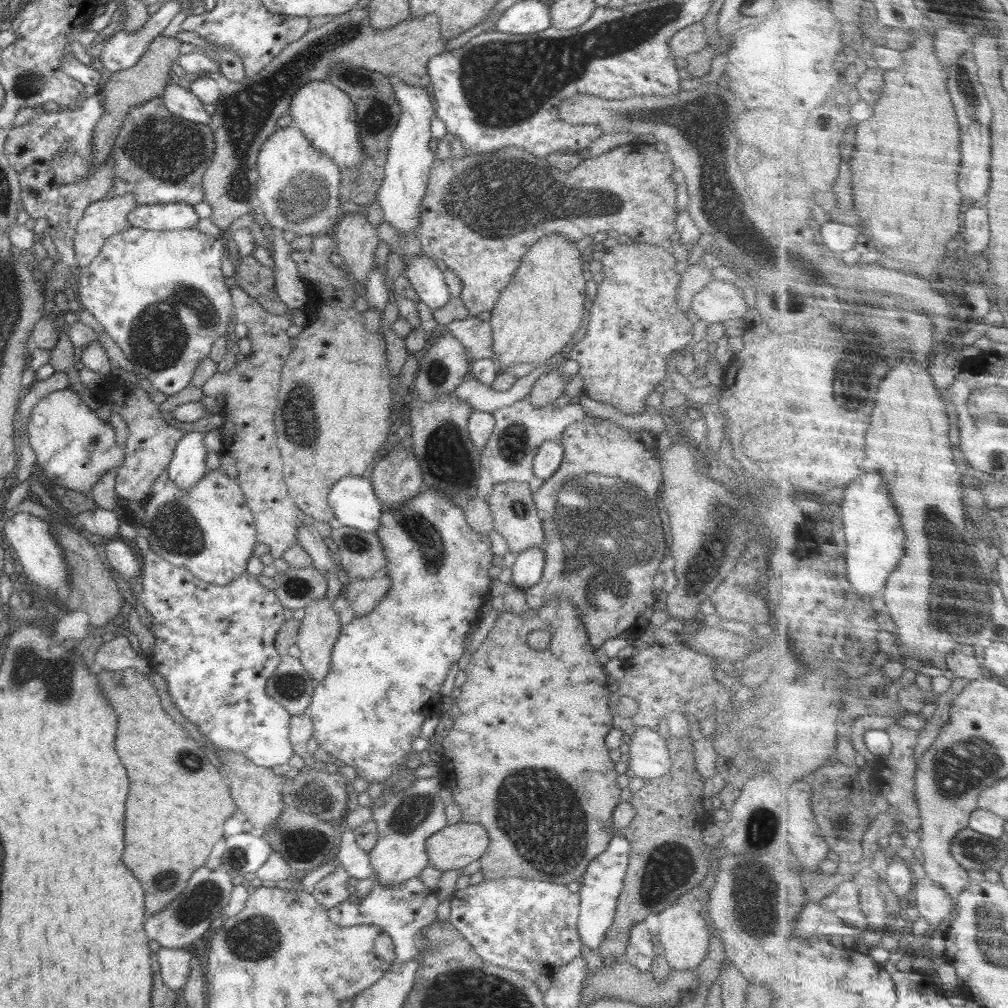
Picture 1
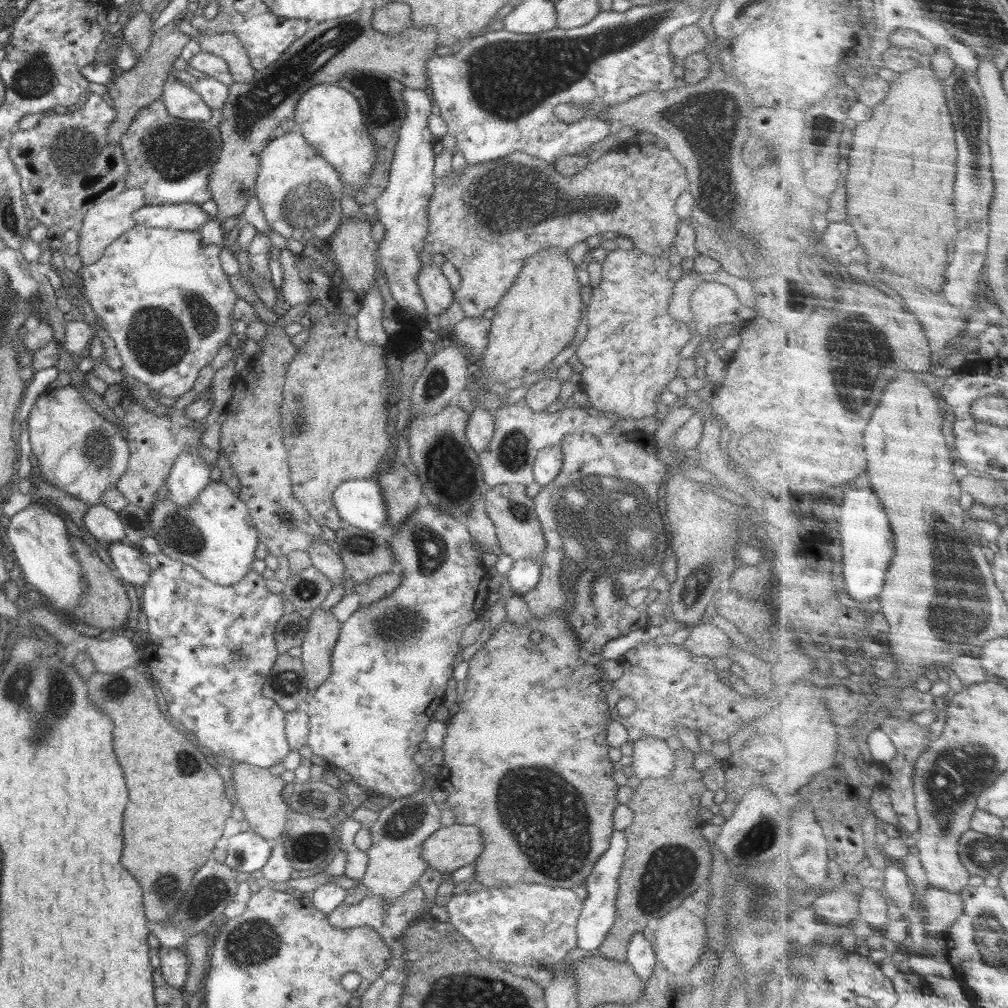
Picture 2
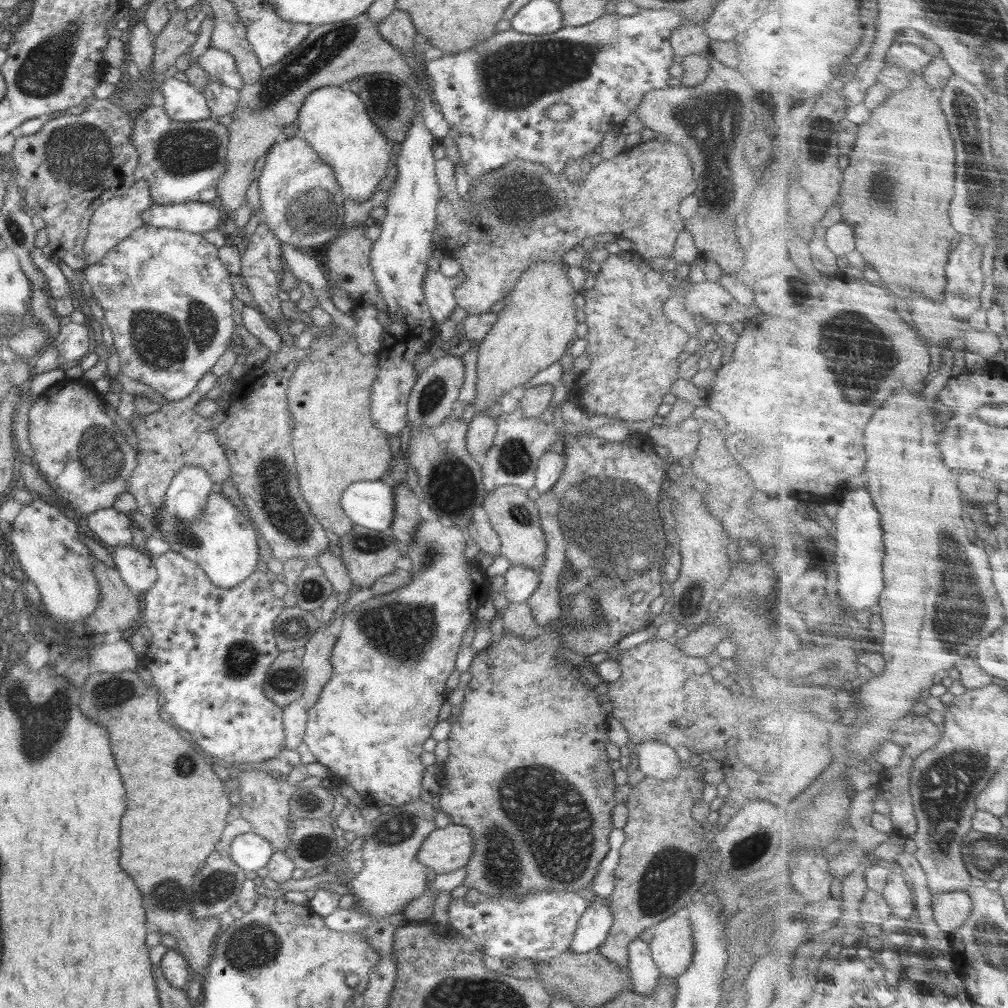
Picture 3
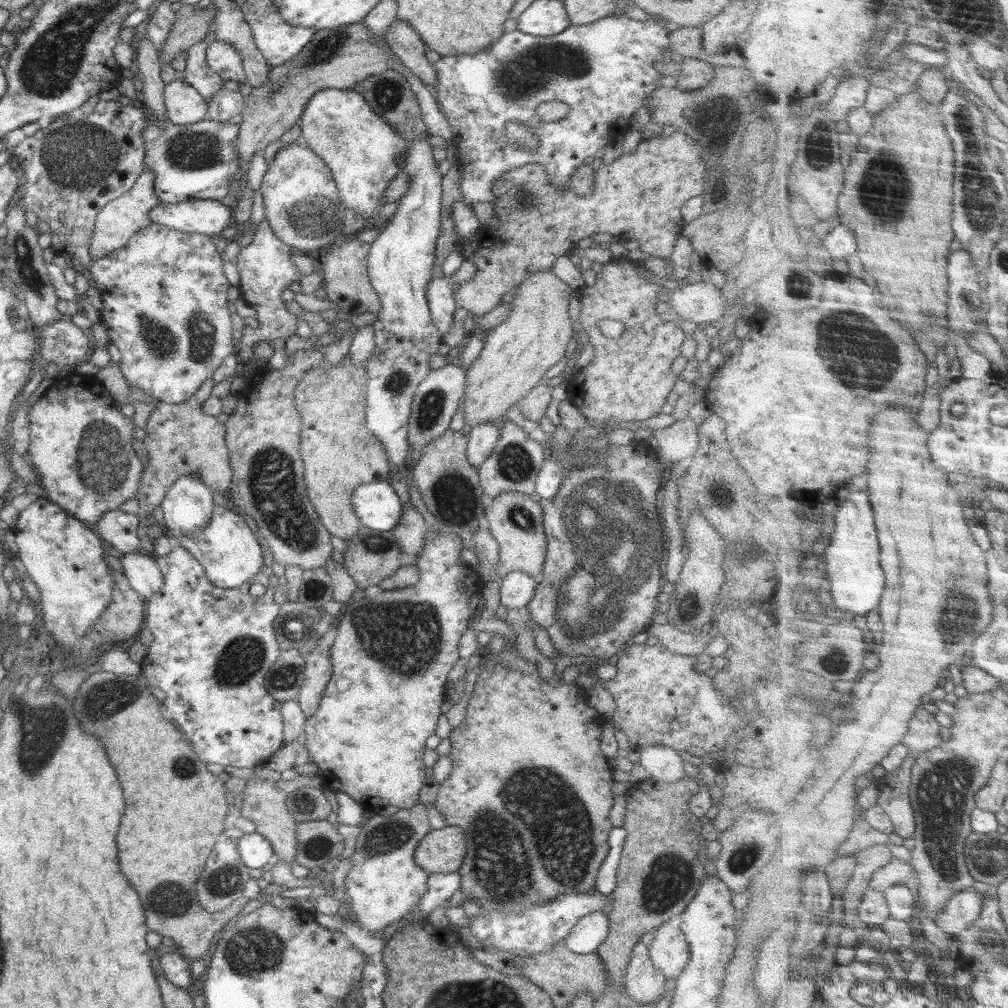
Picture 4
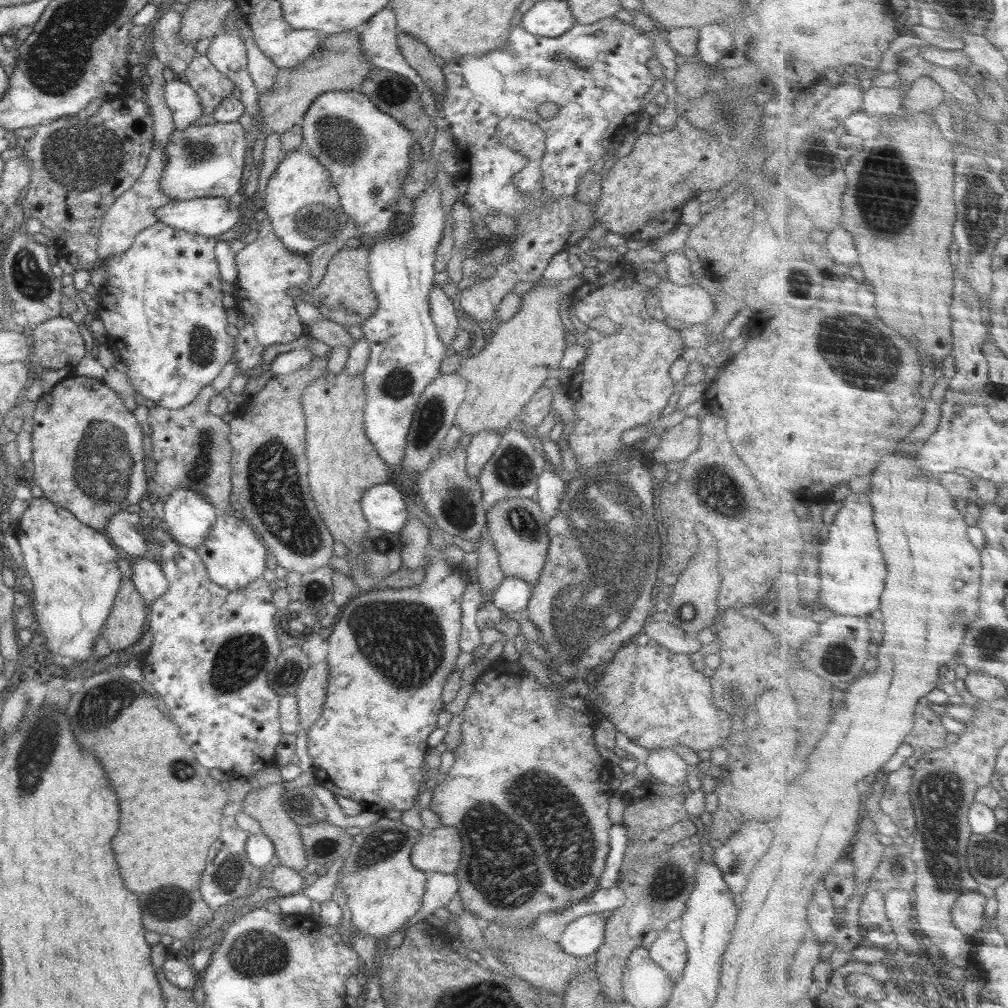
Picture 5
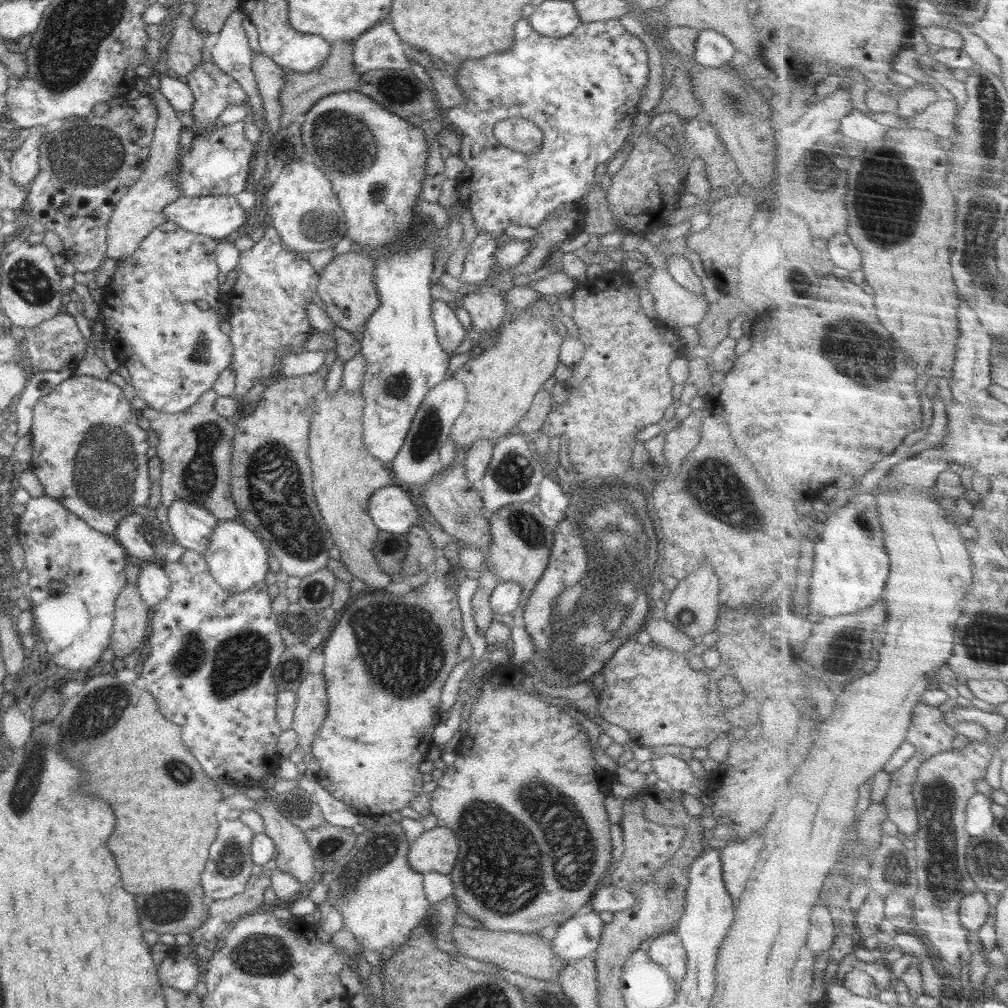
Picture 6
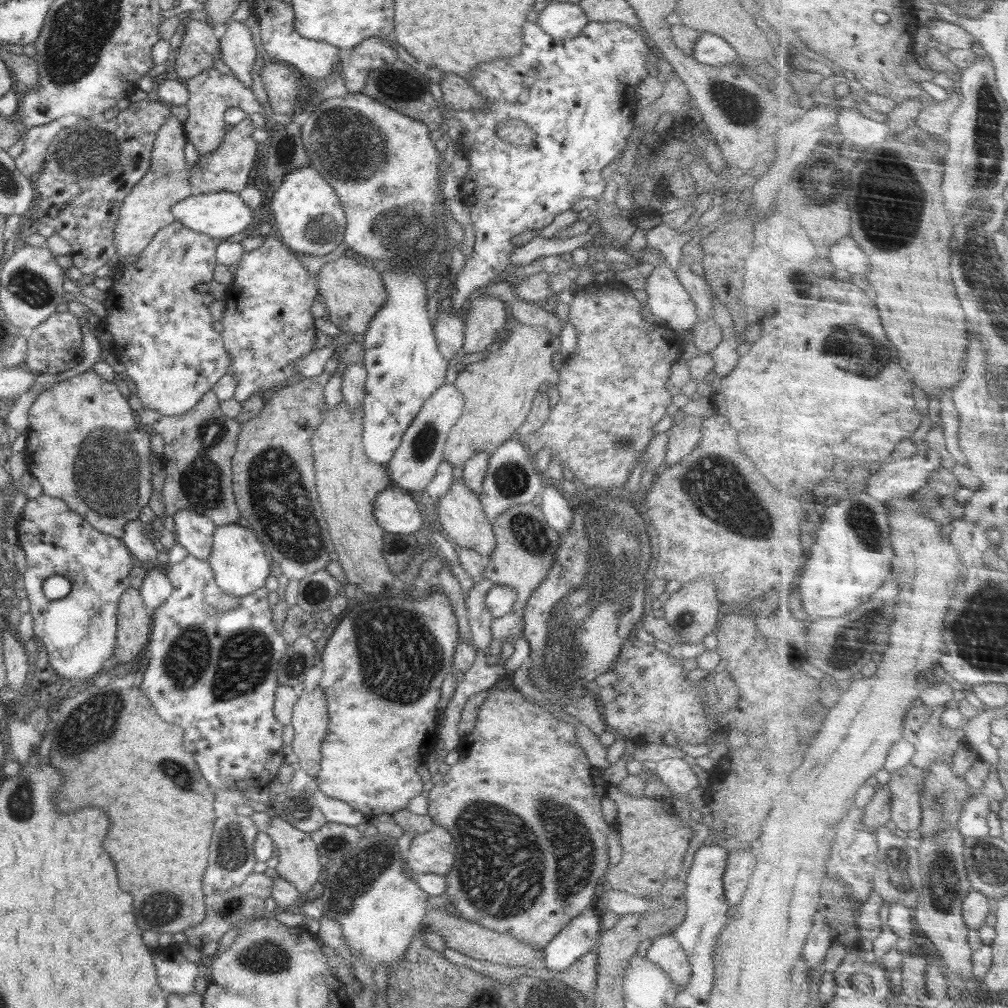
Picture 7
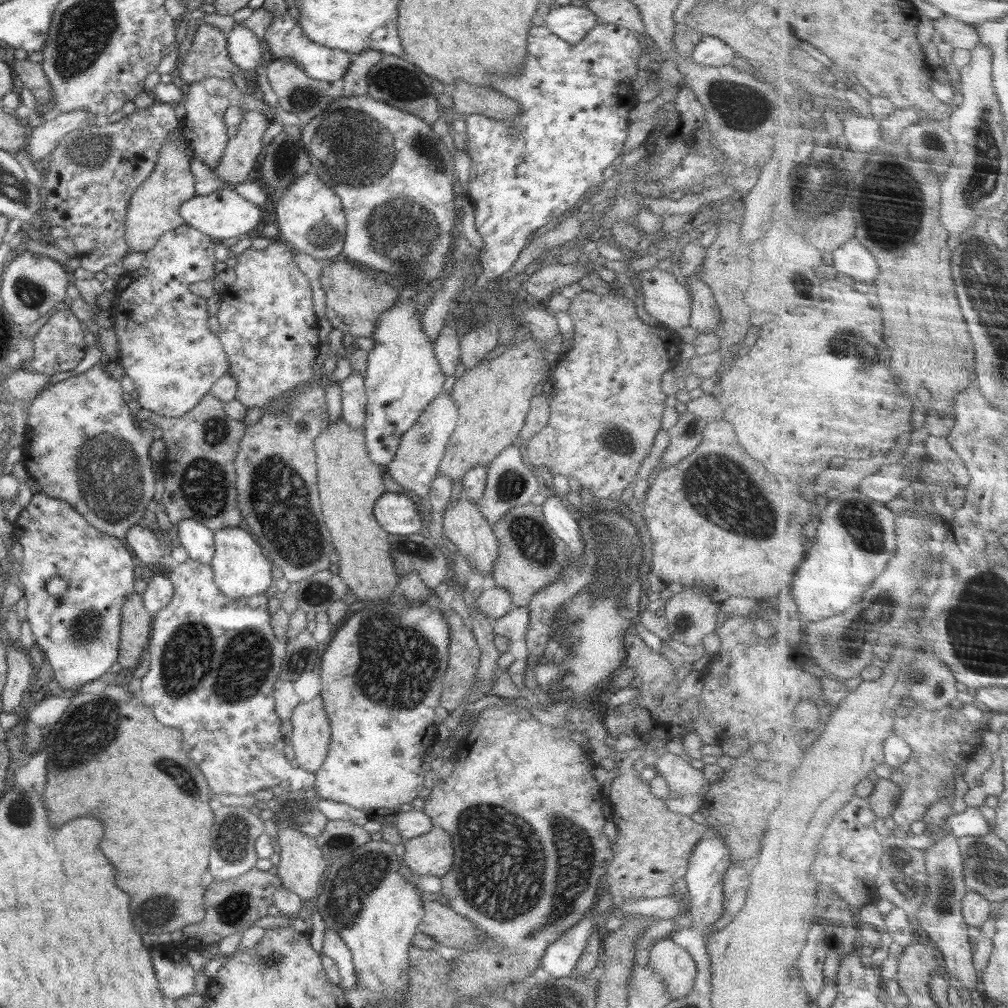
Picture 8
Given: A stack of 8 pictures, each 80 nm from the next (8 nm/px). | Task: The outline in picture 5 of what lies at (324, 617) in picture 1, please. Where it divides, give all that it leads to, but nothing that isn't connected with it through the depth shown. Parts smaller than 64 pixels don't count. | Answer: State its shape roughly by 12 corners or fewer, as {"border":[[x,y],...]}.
{"border":[[327,659],[312,663],[296,694],[306,731],[320,719],[327,696]]}

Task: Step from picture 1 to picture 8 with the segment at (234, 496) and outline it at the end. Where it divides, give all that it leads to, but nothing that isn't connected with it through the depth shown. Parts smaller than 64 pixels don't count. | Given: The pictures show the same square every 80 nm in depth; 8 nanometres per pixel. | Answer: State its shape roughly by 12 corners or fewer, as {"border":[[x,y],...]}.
{"border":[[242,526],[213,532],[216,587],[238,600],[264,594],[272,563]]}

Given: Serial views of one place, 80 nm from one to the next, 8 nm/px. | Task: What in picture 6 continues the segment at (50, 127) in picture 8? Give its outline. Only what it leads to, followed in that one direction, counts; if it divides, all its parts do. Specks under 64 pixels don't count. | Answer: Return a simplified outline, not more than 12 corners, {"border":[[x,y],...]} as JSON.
{"border":[[45,133],[25,134],[10,159],[11,179],[27,186],[39,171]]}

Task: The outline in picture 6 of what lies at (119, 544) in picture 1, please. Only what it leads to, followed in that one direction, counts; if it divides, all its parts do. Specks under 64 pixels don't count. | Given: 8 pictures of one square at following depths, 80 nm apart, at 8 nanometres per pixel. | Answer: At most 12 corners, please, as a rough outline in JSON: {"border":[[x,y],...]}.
{"border":[[140,563],[137,588],[151,608],[168,596],[171,582],[161,563]]}

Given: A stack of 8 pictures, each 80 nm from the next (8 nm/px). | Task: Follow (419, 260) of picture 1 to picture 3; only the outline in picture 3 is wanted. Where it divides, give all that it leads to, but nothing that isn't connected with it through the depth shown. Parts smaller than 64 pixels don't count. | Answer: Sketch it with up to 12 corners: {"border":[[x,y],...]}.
{"border":[[429,270],[423,295],[437,326],[457,307],[453,290],[462,279]]}

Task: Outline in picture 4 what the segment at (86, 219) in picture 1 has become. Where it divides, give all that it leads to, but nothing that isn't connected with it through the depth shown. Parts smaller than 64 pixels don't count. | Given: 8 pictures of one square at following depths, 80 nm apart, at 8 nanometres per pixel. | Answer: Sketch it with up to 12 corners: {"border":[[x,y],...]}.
{"border":[[153,172],[107,202],[90,243],[95,261],[150,226],[161,200]]}

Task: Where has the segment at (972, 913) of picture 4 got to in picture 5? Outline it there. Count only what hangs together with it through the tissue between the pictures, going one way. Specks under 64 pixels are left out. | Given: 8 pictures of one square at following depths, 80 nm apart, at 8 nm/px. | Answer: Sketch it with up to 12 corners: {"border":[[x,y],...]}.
{"border":[[964,893],[955,904],[955,925],[968,935],[985,926],[988,898]]}

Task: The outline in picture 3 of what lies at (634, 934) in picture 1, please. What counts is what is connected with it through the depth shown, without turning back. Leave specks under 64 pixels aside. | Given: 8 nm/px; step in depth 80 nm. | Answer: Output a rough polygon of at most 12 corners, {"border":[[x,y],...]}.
{"border":[[641,939],[629,944],[632,992],[650,994],[661,975]]}

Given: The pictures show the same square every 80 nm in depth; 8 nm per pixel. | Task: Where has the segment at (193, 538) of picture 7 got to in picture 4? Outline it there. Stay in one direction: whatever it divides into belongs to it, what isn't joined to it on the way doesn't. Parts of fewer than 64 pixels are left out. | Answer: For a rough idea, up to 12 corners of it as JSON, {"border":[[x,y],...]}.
{"border":[[181,476],[161,507],[165,529],[191,535],[208,524],[212,490]]}

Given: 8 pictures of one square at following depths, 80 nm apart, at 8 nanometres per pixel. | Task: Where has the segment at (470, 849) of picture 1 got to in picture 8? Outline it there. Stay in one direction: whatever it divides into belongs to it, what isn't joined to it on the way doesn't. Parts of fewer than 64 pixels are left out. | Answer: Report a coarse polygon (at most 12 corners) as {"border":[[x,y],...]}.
{"border":[[440,827],[404,840],[412,873],[444,876],[451,836]]}

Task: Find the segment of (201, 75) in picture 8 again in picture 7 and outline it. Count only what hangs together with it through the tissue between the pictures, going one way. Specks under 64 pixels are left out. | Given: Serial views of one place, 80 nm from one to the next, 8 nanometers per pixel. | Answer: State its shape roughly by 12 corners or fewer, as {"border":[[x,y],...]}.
{"border":[[191,19],[174,58],[181,81],[212,69],[219,31]]}

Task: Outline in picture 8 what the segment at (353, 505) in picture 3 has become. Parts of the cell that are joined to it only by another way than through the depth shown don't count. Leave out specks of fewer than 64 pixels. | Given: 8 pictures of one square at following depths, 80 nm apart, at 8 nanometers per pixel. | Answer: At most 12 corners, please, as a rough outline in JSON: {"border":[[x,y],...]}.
{"border":[[384,491],[373,515],[389,534],[425,532],[404,493]]}

